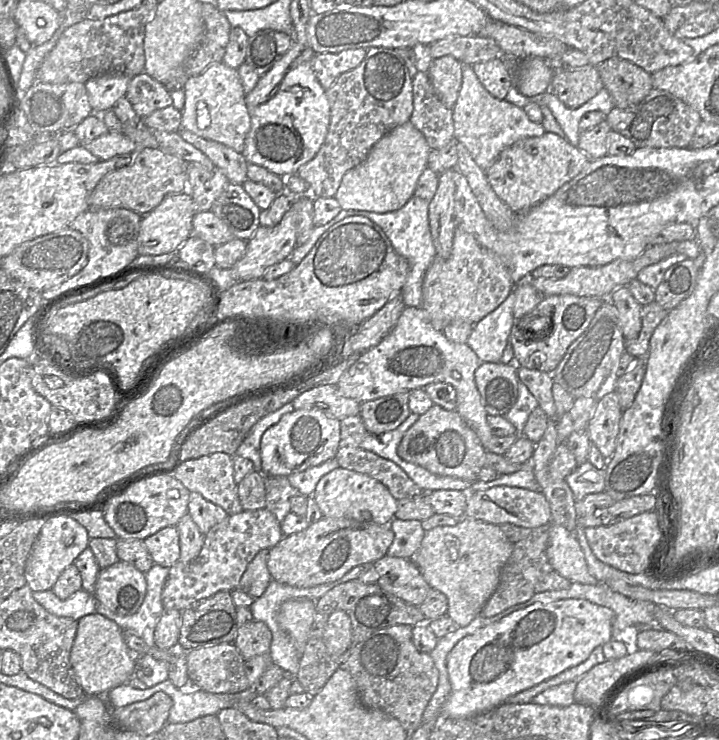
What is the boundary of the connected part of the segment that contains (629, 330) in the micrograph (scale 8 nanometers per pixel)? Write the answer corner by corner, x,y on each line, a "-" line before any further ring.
627,286
614,290
608,297
618,311
619,327
625,340
634,340
641,330
640,305
630,293

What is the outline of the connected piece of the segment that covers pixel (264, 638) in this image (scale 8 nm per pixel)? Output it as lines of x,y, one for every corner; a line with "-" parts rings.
252,620
239,626
234,644
245,660
269,653
272,633
261,621

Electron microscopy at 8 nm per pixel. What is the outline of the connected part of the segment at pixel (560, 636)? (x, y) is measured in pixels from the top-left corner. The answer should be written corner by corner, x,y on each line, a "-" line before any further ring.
561,599
548,603
536,602
465,636
448,654
447,671
451,691
440,715
466,718
489,711
511,696
579,665
596,647
612,639
614,619
615,613
609,608
584,599

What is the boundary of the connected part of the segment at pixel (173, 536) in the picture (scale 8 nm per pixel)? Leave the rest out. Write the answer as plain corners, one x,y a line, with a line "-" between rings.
176,526
162,528
143,541
155,564
170,568
179,561
180,544

